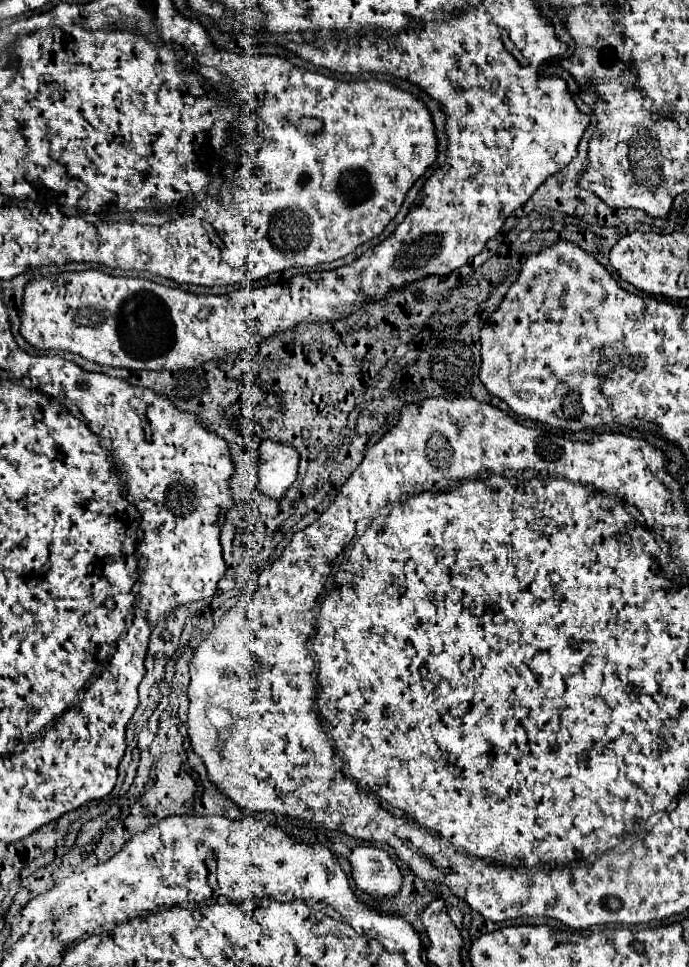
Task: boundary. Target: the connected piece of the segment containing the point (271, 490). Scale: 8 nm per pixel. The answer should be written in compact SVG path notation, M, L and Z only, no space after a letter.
M263 440L259 446L259 484L257 490L273 500L283 500L285 492L297 478L299 454L295 448Z

